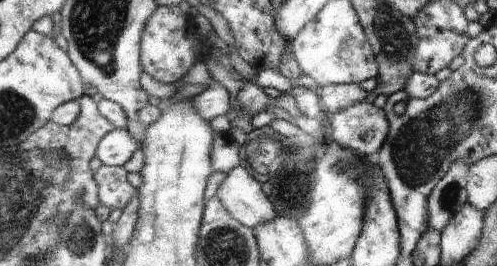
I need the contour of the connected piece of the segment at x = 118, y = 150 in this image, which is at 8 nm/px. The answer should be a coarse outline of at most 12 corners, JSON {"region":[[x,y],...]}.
{"region":[[113,129],[98,145],[98,159],[123,167],[139,149],[127,129]]}

